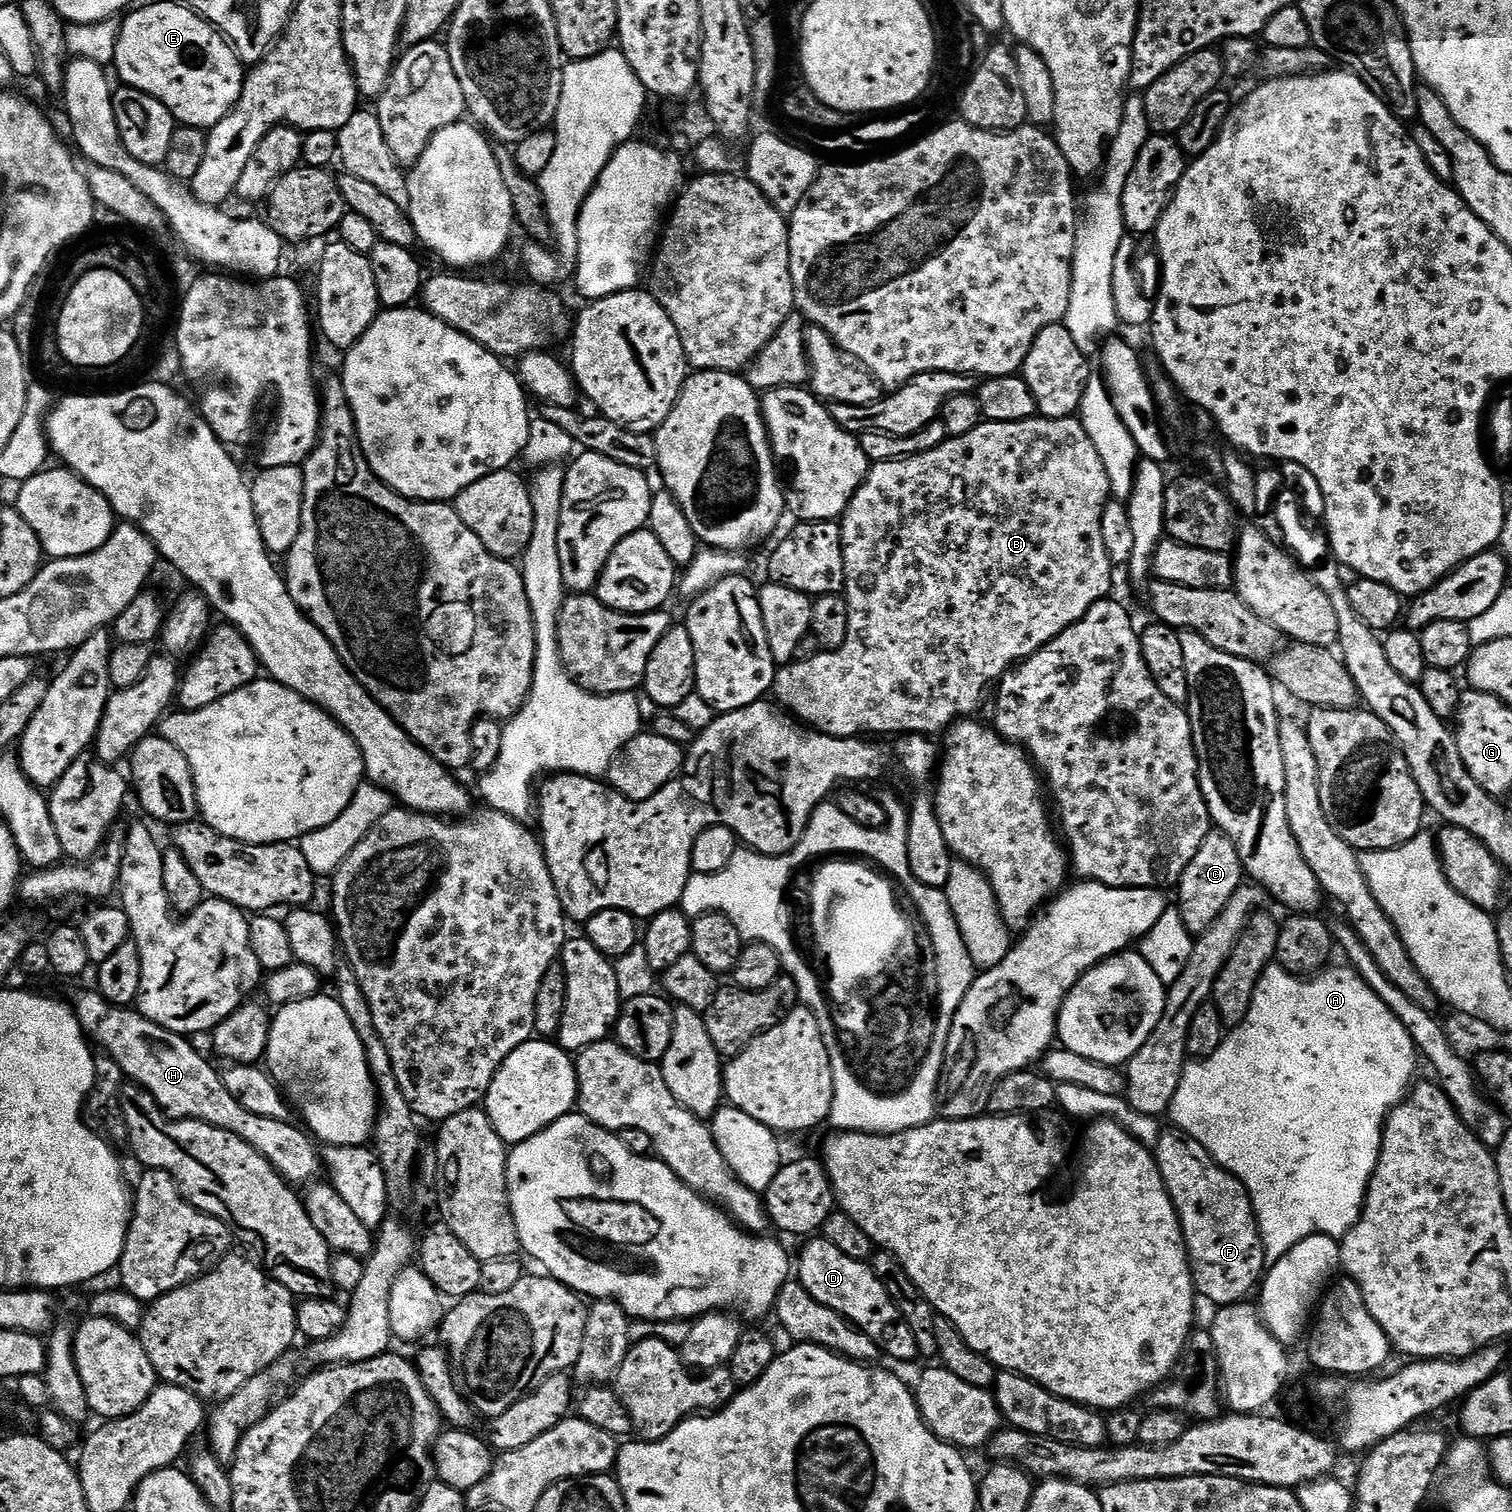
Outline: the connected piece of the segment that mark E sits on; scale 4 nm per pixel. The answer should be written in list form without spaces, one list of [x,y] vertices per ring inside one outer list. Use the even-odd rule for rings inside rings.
[[[180,2],[148,4],[137,12],[131,12],[123,17],[125,20],[119,25],[114,61],[114,68],[124,68],[124,74],[119,79],[125,85],[135,86],[142,92],[158,97],[181,125],[210,130],[218,122],[222,122],[222,118],[226,118],[226,114],[238,102],[242,84],[232,69],[233,49],[223,39],[216,40],[217,29]],[[202,84],[206,84],[208,88],[206,94],[200,94],[200,90],[196,90],[196,86]]]

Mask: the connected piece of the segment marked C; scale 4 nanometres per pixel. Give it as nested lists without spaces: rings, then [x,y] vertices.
[[[1219,830],[1209,831],[1202,846],[1198,846],[1198,854],[1190,858],[1174,892],[1174,897],[1176,896],[1177,902],[1180,903],[1178,915],[1189,933],[1202,933],[1215,922],[1218,914],[1226,910],[1226,902],[1238,895],[1241,883],[1245,879],[1244,873],[1246,867],[1240,860],[1233,841]]]

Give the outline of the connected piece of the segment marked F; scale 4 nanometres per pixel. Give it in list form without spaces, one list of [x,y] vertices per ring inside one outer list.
[[[1164,1134],[1154,1148],[1154,1155],[1180,1215],[1180,1229],[1184,1231],[1199,1295],[1213,1300],[1216,1306],[1239,1304],[1265,1275],[1264,1242],[1260,1239],[1252,1199],[1243,1184],[1223,1168],[1214,1166],[1213,1161],[1196,1148],[1187,1148],[1184,1144],[1176,1148],[1175,1138]]]

